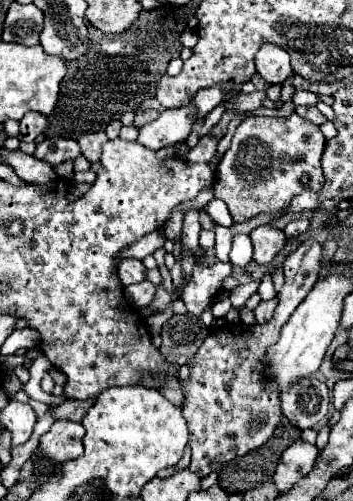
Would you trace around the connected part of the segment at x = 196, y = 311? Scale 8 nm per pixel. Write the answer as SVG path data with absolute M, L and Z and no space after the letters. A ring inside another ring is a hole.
M217 261L213 267L193 267L193 277L185 291L181 293L181 299L187 305L187 311L193 315L201 315L203 309L215 301L215 297L221 291L223 279L229 275L231 263Z

